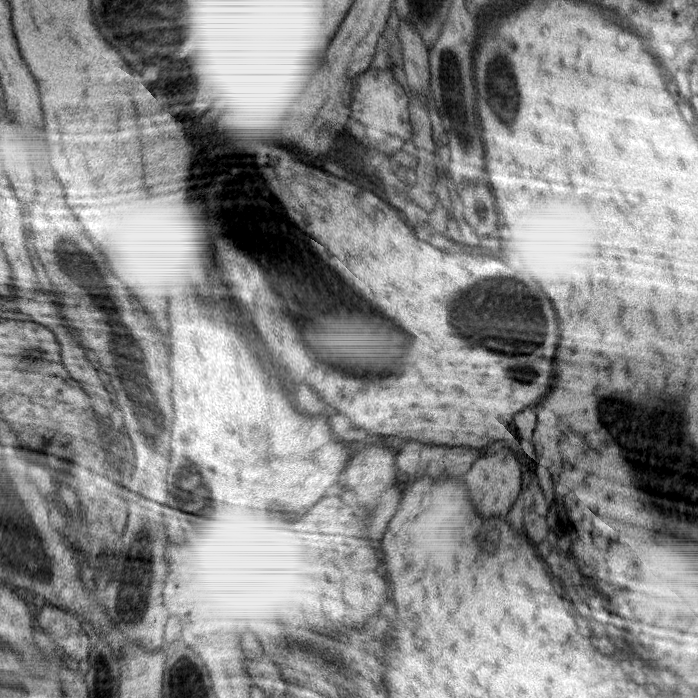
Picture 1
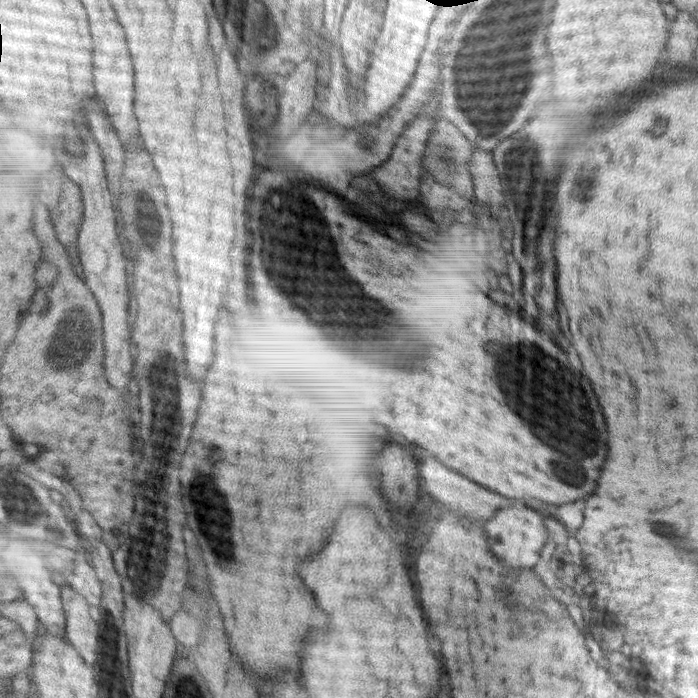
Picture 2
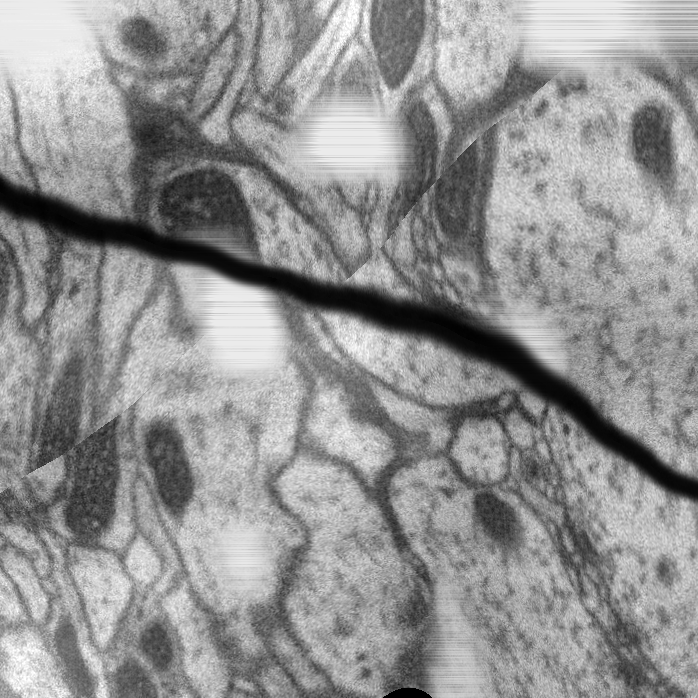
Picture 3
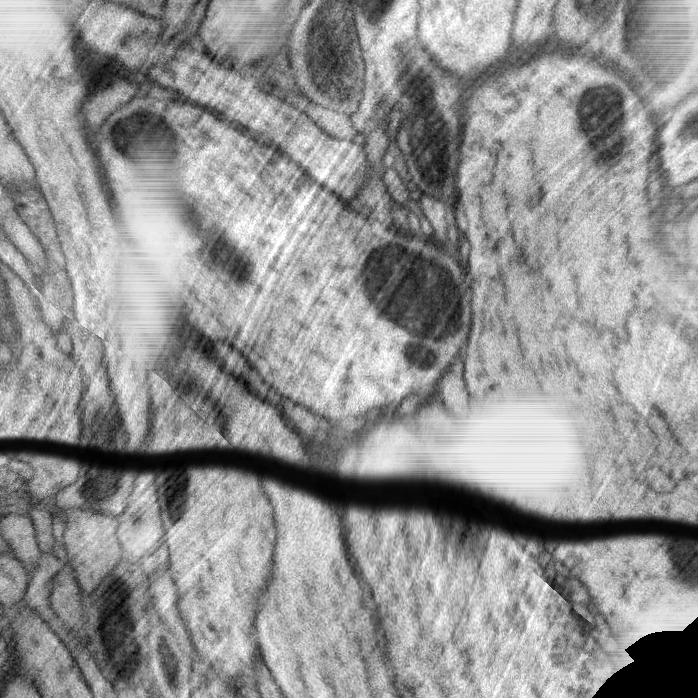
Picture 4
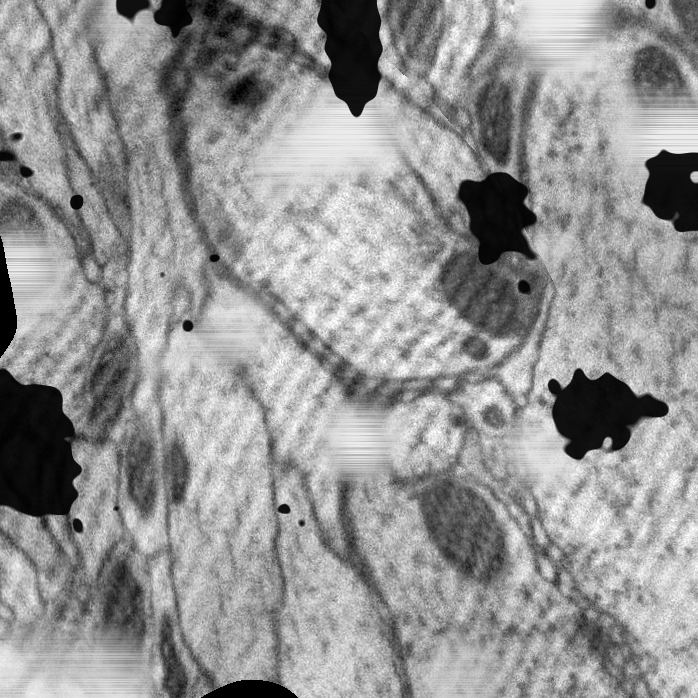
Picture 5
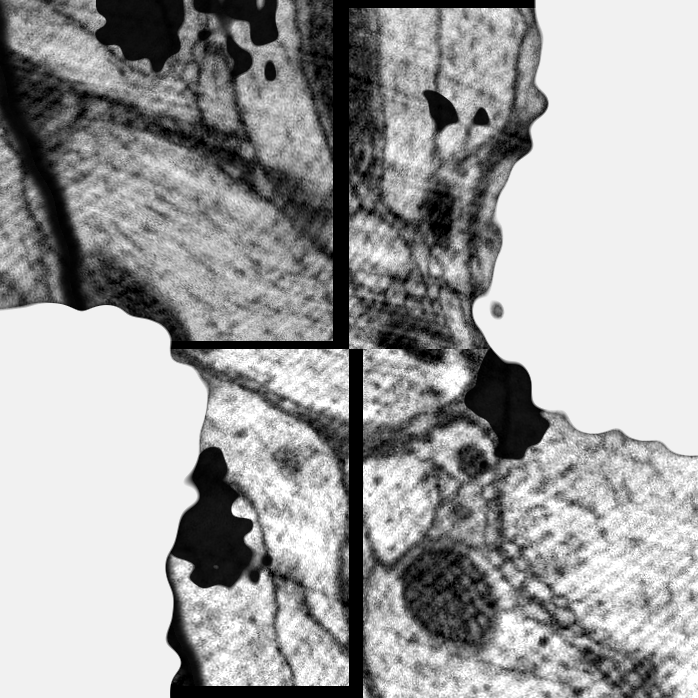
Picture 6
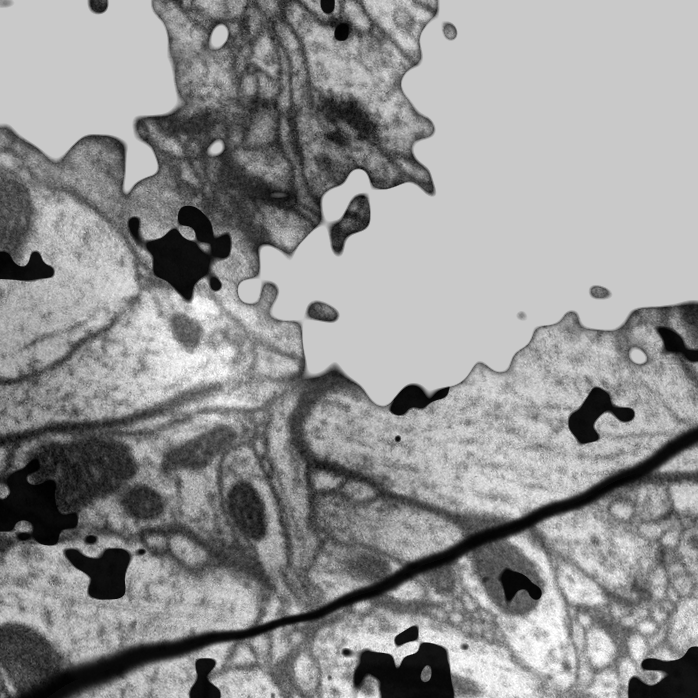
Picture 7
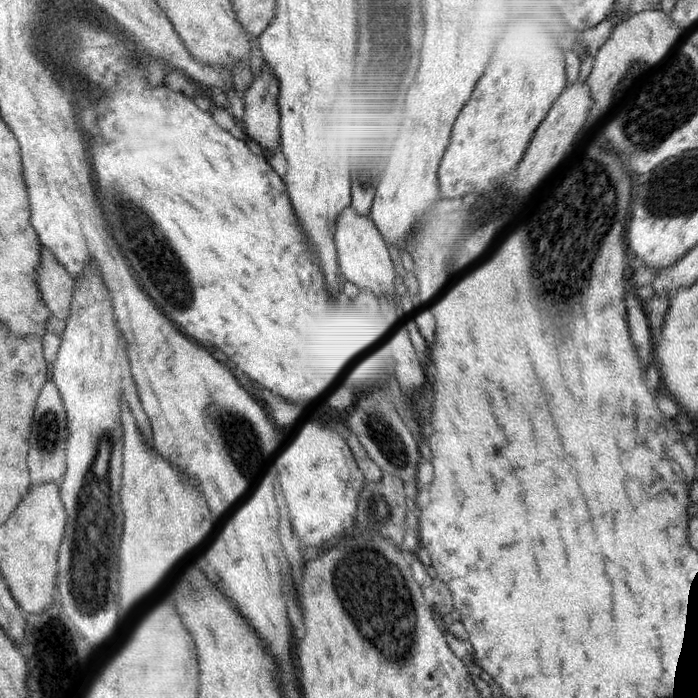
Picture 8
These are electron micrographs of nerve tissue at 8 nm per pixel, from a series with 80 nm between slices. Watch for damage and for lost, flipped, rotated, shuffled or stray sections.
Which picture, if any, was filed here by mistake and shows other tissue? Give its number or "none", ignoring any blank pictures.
7

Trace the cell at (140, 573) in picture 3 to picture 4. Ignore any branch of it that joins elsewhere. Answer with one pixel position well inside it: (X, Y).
(141, 531)

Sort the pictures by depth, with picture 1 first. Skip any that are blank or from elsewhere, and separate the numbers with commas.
1, 2, 3, 4, 5, 6, 8

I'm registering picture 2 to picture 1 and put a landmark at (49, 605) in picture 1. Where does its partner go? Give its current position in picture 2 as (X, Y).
(59, 549)

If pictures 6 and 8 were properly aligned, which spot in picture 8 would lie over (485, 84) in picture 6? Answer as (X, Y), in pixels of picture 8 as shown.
(506, 125)

